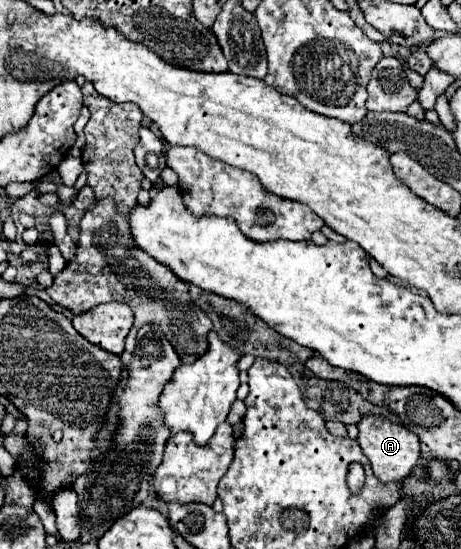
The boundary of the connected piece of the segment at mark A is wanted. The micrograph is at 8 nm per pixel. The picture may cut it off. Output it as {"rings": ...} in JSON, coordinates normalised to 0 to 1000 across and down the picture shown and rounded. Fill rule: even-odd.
{"rings":[[[798,758],[785,761],[777,769],[777,809],[785,816],[785,823],[794,827],[794,834],[807,845],[811,867],[824,871],[829,878],[868,878],[872,871],[889,867],[894,852],[902,849],[907,834],[911,834],[911,805],[907,794],[894,791],[885,780],[876,780],[872,772],[855,772],[833,758]]]}

